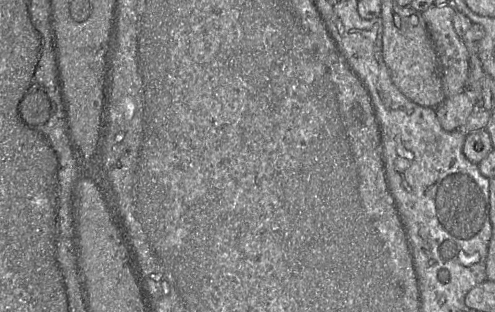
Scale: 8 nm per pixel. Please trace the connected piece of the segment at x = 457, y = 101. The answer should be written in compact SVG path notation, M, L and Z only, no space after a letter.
M464 90L446 98L435 110L441 127L450 132L459 130L477 107L479 107L478 102Z

